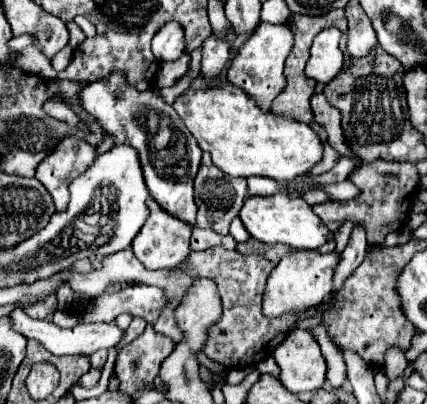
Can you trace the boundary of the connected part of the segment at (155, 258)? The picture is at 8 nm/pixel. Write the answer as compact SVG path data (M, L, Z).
M152 197L148 199L148 209L150 209L150 217L140 229L140 235L136 235L136 239L132 241L132 251L146 269L172 269L180 265L186 259L186 255L190 255L192 227L162 211L162 207Z

